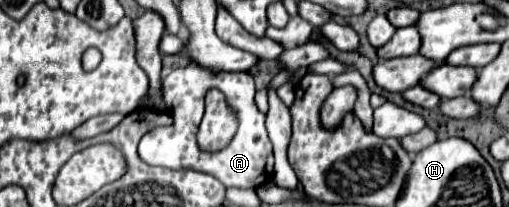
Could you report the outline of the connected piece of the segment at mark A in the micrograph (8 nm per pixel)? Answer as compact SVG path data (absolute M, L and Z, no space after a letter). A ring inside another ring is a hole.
M187 64L185 68L173 70L163 80L163 96L175 122L171 126L159 126L149 130L139 142L139 156L143 162L165 168L191 168L215 176L225 186L235 188L257 188L271 178L267 172L267 160L273 164L271 140L265 128L265 114L257 110L255 104L255 80L249 72L219 72L213 74L201 64ZM209 88L219 88L225 94L227 106L235 112L237 132L233 140L221 152L205 152L197 144L199 124L205 112L205 92Z

